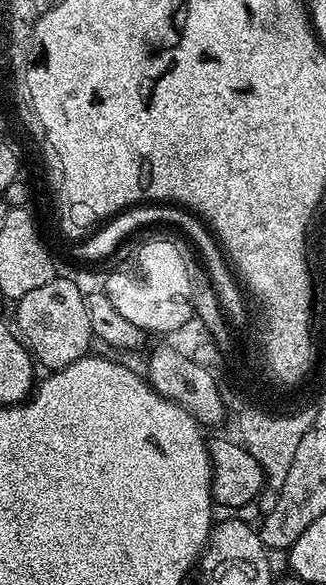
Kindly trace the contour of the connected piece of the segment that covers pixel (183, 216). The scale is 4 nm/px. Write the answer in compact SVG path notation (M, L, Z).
M140 204L123 211L121 214L114 215L113 218L104 222L98 229L89 233L80 244L74 248L75 256L86 262L100 260L108 257L120 244L120 242L132 232L154 224L166 223L170 226L179 226L181 232L192 242L199 254L199 261L206 270L209 280L214 288L221 312L226 320L227 325L234 330L242 328L246 324L248 314L246 312L246 301L243 289L237 280L235 271L232 269L229 259L223 253L218 239L214 236L213 231L194 211L177 204Z

